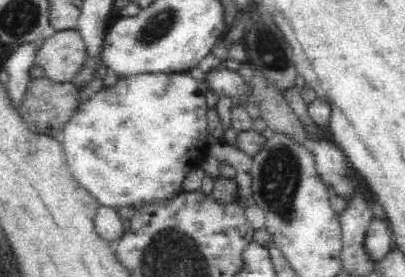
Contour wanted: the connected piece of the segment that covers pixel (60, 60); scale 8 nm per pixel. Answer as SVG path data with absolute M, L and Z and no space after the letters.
M61 30L38 47L35 65L42 66L45 78L65 83L74 80L87 59L87 46L79 32Z

